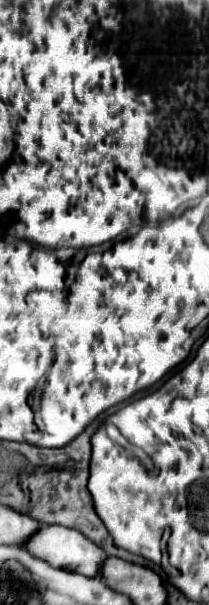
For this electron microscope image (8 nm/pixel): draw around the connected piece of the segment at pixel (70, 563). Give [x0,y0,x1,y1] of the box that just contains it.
[23,525,107,575]

